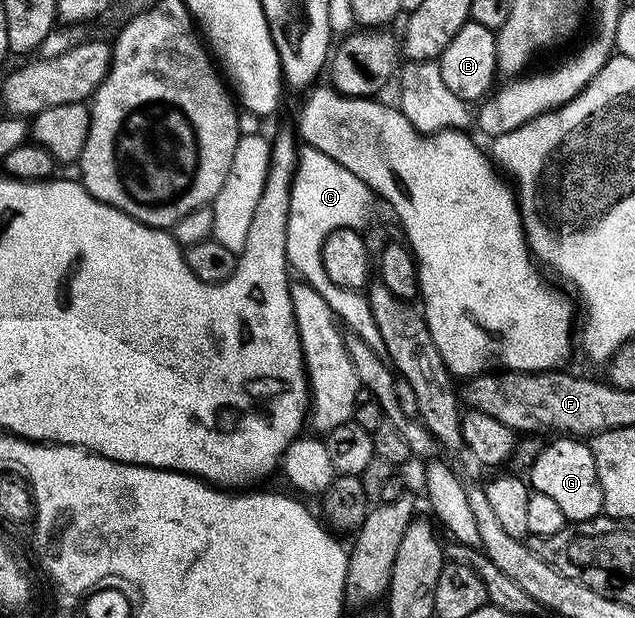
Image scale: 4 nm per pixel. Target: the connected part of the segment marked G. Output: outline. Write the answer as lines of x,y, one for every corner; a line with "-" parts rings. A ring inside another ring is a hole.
556,437
552,444
541,446
540,452
530,464
532,491
546,493
546,497
558,504
565,520
581,523
594,519
604,510
602,489
598,481
598,469
594,465
591,446
580,437

